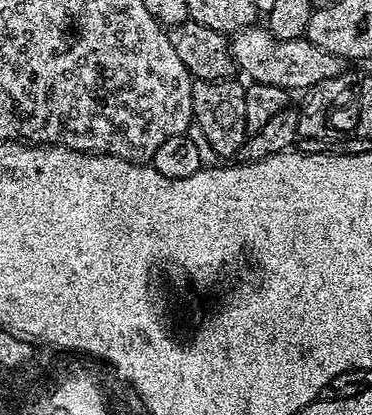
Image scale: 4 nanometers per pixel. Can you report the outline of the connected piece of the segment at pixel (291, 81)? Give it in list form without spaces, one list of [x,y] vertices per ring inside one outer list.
[[[259,24],[238,31],[230,43],[236,67],[240,71],[244,70],[251,82],[273,84],[288,92],[310,91],[311,87],[321,84],[321,80],[342,74],[345,70],[344,59],[325,52],[325,48],[317,48],[317,44],[307,41],[306,37],[280,42],[270,30]]]

